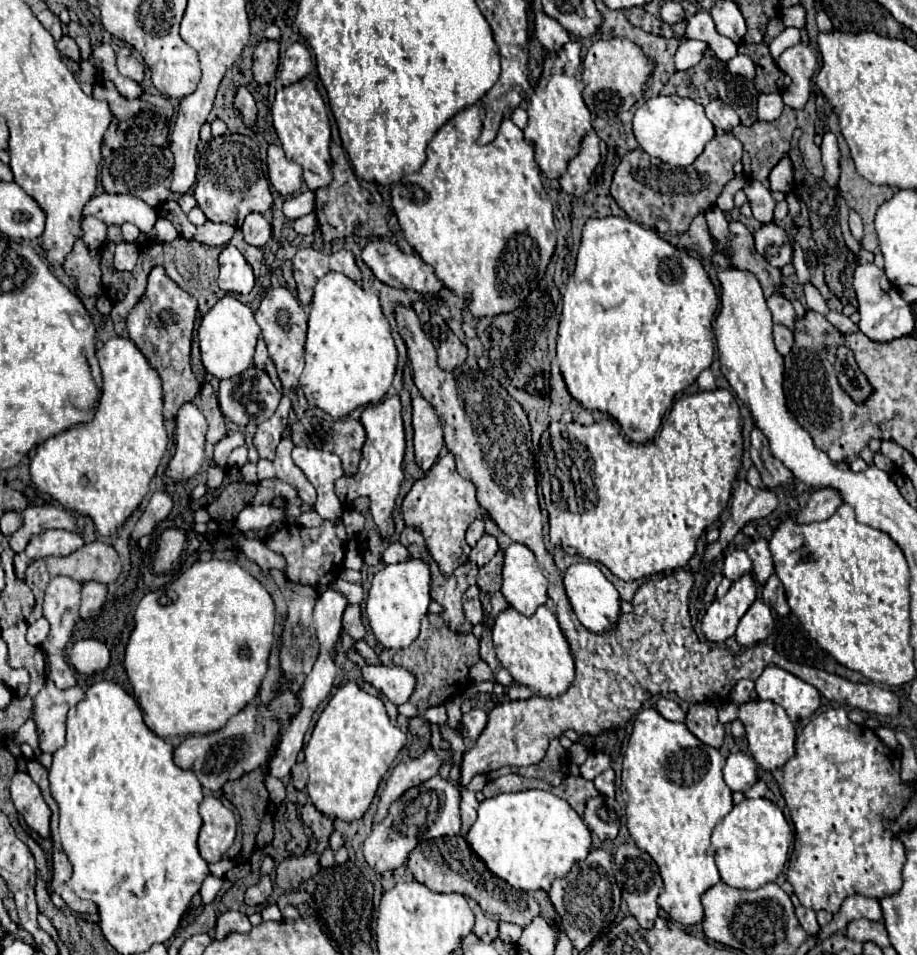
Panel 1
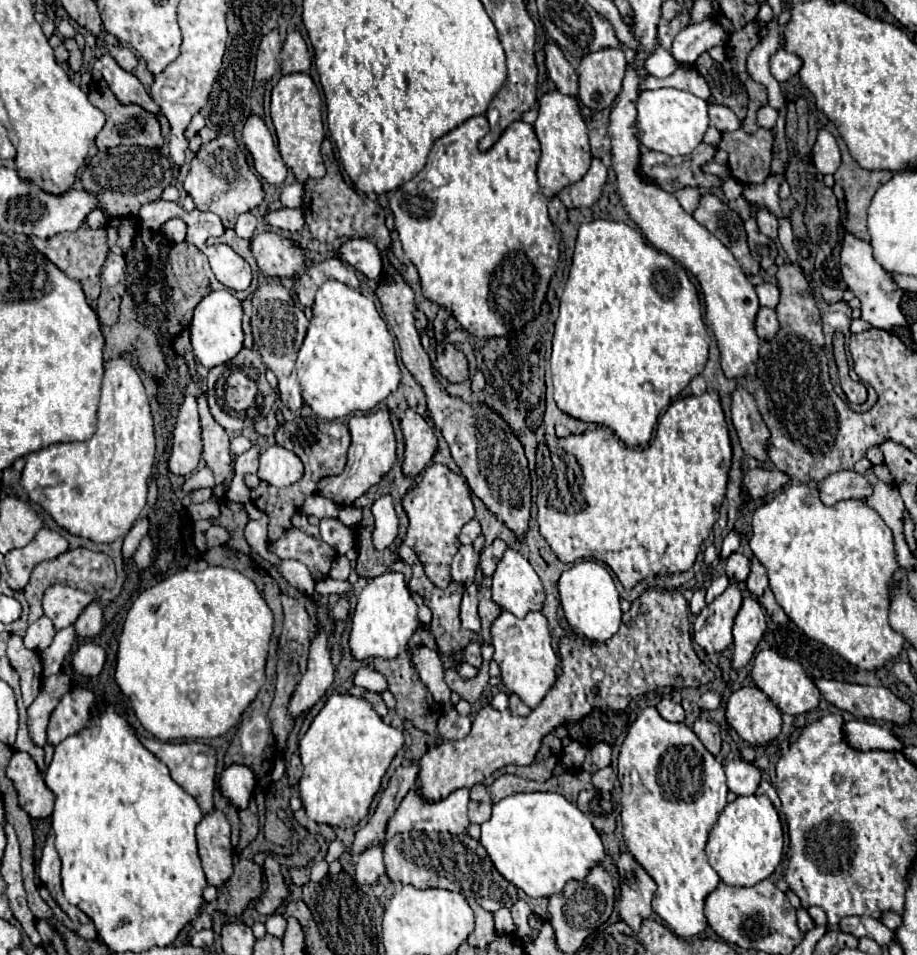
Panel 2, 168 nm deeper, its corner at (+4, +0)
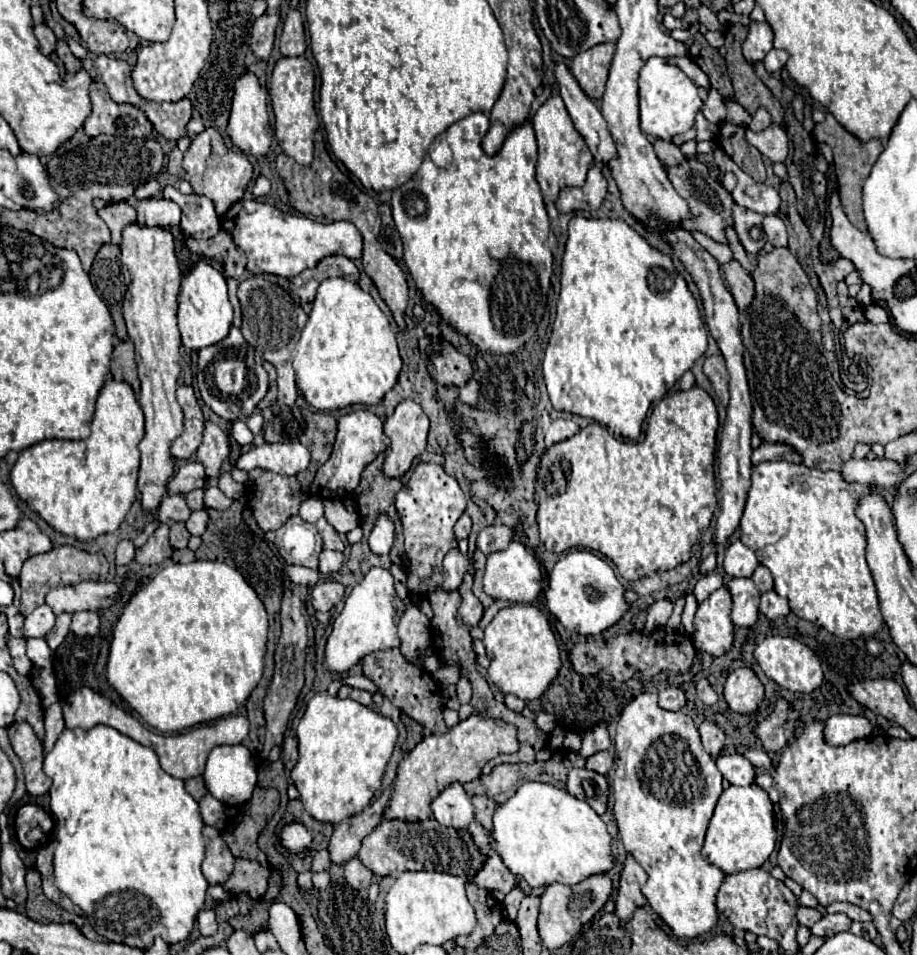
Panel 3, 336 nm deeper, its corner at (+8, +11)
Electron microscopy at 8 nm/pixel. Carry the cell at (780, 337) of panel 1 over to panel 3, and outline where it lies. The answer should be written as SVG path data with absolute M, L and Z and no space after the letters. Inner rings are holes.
M737 261L725 263L723 273L739 311L747 311L747 305L751 305L751 301L755 299L755 283L751 281L751 275L747 275Z

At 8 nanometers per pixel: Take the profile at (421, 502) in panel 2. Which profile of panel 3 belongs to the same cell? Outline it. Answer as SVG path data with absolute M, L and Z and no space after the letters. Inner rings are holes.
M419 463L407 481L407 485L397 493L395 507L401 515L403 523L403 537L405 537L405 551L411 559L407 569L407 585L413 595L423 595L429 589L437 589L443 583L443 557L449 549L457 547L457 539L453 535L455 521L463 515L467 507L467 499L449 473L437 463Z

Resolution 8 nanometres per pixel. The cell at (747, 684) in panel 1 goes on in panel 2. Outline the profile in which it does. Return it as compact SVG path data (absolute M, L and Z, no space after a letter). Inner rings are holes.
M747 596L741 604L741 610L735 618L735 626L733 626L733 646L735 646L735 656L733 656L733 670L731 670L730 679L735 681L737 672L753 658L753 652L759 644L759 640L765 634L765 612L763 606Z

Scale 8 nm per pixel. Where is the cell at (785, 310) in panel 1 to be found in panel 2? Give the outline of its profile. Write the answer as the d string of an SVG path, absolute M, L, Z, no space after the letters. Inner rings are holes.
M763 282L759 286L755 286L755 292L757 292L757 298L763 306L769 306L769 308L775 308L775 304L779 302L779 288L775 284L769 284L769 282Z

